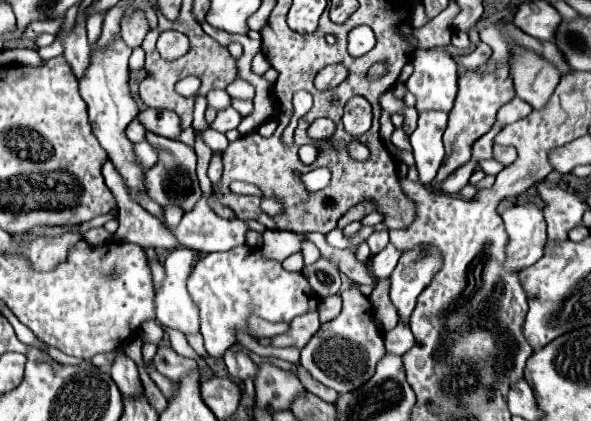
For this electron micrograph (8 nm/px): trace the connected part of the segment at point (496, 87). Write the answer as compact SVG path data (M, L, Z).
M468 70L466 76L458 80L458 96L448 118L448 128L444 132L446 158L438 170L438 176L434 178L434 184L442 182L448 174L458 170L466 162L470 162L474 142L492 128L492 124L496 122L498 108L510 102L514 96L516 96L516 90L514 90L514 82L508 70L504 70L504 74L492 74L492 78L488 78L486 74L476 74L474 70Z

